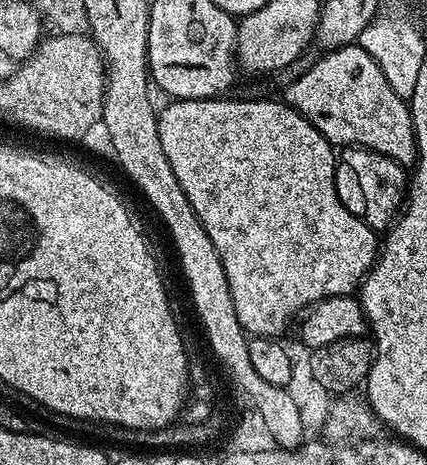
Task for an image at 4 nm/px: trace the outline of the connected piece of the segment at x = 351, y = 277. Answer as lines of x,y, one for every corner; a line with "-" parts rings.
230,97
179,98
167,101
167,106
157,111
160,144
164,148
164,156
168,156
168,164
172,164
172,172
176,172
176,180
180,180
180,188
184,188
184,196
188,196
188,204
192,204
196,216
200,216
200,224
204,224
204,232
212,236
212,244
216,244
216,252
220,252
220,260
228,276
228,288
232,292
232,304
236,304
236,320
240,320
247,335
277,339
282,336
278,334
284,333
289,328
290,321
302,309
301,314
325,298
353,295
361,287
367,272
374,267
380,249
380,238
367,224
365,218
355,211
354,215
342,203
342,198
338,195
338,186
334,183
335,147
302,113
293,110
282,100
273,102
270,98

